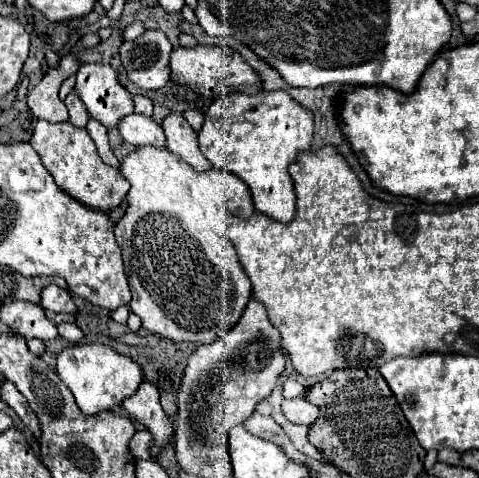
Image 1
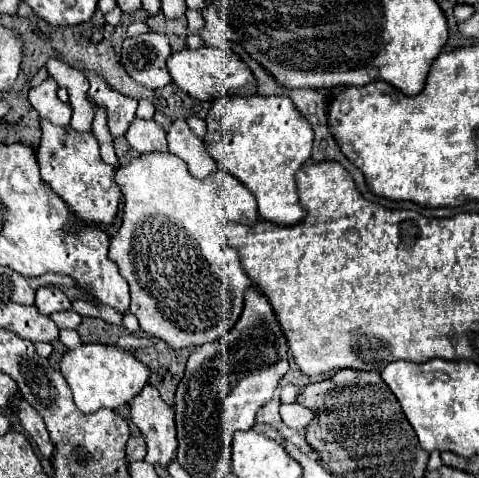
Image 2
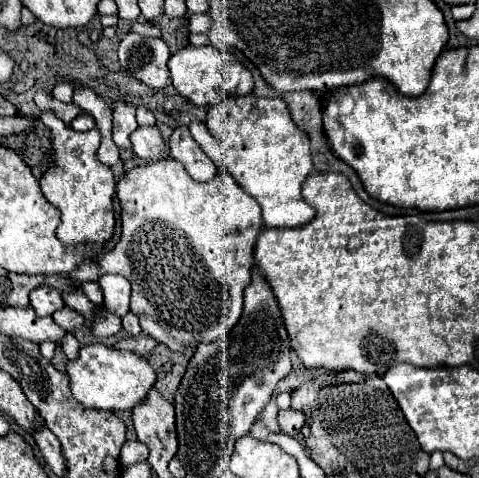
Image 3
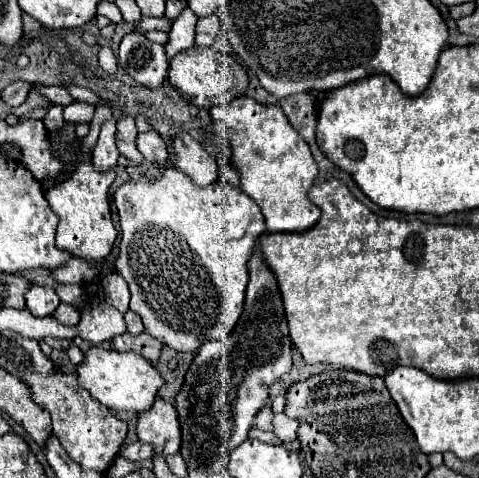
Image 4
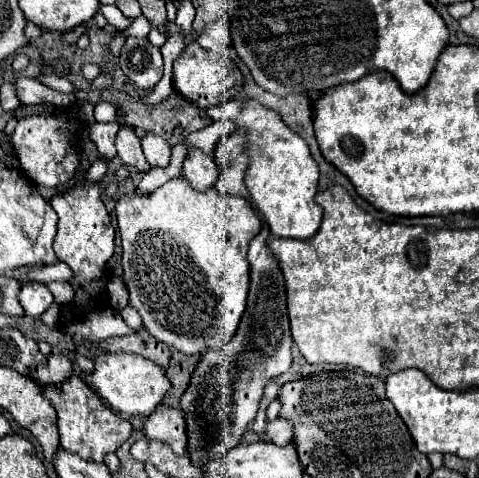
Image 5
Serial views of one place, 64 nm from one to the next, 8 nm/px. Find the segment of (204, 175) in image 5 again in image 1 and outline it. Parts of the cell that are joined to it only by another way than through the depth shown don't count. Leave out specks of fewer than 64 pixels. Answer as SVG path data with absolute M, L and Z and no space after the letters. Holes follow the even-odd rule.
M170 114L168 118L164 118L162 128L166 132L166 148L170 152L174 152L176 156L184 158L196 172L204 172L204 170L210 170L214 166L200 152L198 134L190 128L190 124L184 120L184 116Z

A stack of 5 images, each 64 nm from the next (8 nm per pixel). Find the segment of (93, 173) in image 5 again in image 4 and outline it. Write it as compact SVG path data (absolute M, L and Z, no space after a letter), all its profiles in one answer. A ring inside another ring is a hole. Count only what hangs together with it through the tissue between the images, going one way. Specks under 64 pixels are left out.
M110 118L100 126L100 136L98 136L98 142L94 146L92 164L98 172L106 172L106 170L116 166L120 152L114 144L114 134L116 134L116 120Z

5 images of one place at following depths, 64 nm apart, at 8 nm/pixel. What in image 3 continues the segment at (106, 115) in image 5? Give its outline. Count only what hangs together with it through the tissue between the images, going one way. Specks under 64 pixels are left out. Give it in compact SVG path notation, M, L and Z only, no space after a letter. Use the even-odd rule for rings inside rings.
M44 112L40 116L46 128L52 132L54 152L50 156L50 168L42 176L40 186L46 200L60 210L60 226L56 236L66 246L78 244L100 244L104 246L114 236L114 176L110 166L96 160L96 148L100 146L100 130L74 132L68 128L54 112Z

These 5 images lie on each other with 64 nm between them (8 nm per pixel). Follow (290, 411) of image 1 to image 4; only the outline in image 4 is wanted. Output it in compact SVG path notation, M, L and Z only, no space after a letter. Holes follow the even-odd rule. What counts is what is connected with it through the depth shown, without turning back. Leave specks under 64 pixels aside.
M276 414L274 420L272 420L272 432L274 436L286 444L286 446L292 446L296 442L296 428L298 428L298 420L292 420L284 414Z

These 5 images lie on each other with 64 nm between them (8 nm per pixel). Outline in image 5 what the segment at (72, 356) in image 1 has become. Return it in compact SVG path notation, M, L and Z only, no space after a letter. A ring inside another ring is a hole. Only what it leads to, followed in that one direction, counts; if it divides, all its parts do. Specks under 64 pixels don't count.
M100 354L94 360L96 368L88 380L98 390L100 398L106 400L112 410L134 414L134 416L150 416L158 404L162 404L164 396L172 388L172 382L166 378L166 372L152 360L146 360L136 354Z

